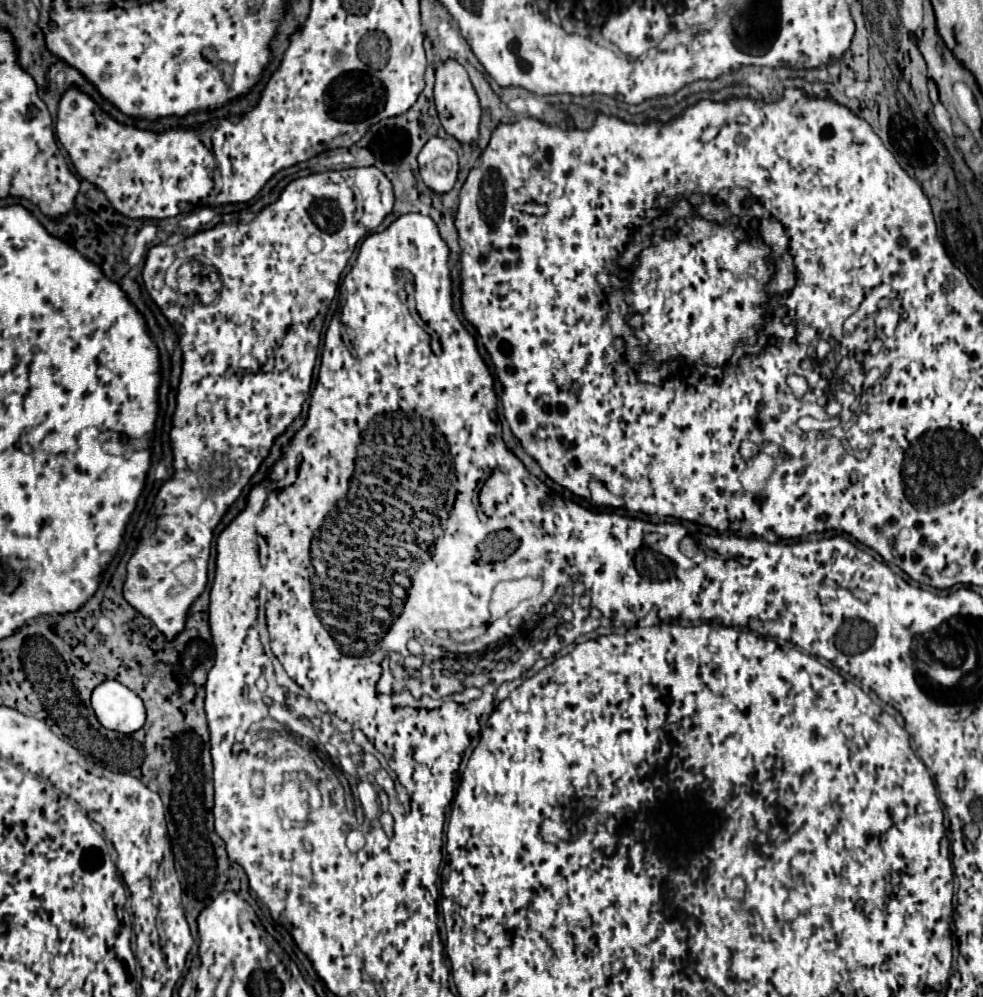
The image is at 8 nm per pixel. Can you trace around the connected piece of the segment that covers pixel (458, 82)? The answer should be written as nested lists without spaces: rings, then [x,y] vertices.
[[[448,58],[436,66],[436,70],[434,70],[434,104],[438,110],[440,124],[444,126],[444,130],[450,136],[454,136],[462,144],[476,142],[482,112],[480,112],[480,104],[478,104],[478,96],[474,92],[474,86],[468,78],[468,72],[460,62]]]

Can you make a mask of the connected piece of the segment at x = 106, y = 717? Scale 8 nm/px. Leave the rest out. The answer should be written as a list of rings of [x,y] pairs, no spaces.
[[[104,680],[92,690],[92,708],[104,728],[122,734],[136,732],[146,720],[142,700],[116,680]]]

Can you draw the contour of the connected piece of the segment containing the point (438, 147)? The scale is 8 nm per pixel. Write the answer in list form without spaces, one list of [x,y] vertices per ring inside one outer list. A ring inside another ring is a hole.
[[[434,136],[424,144],[424,148],[418,154],[418,164],[420,178],[430,190],[444,194],[452,190],[452,186],[456,184],[458,154],[452,148],[448,148],[442,138]]]

